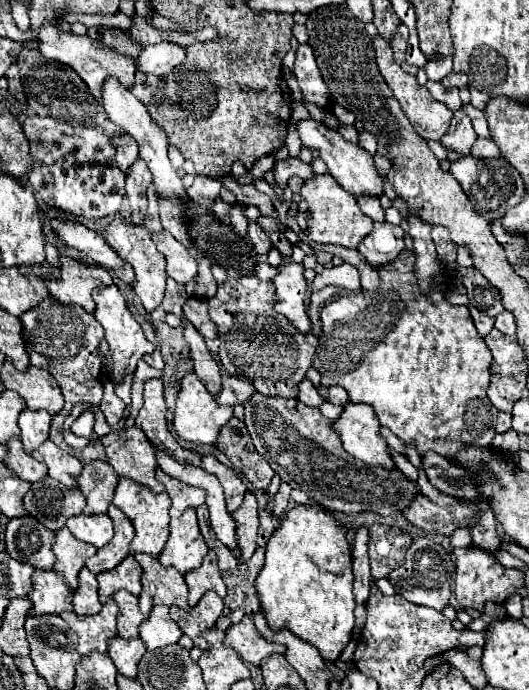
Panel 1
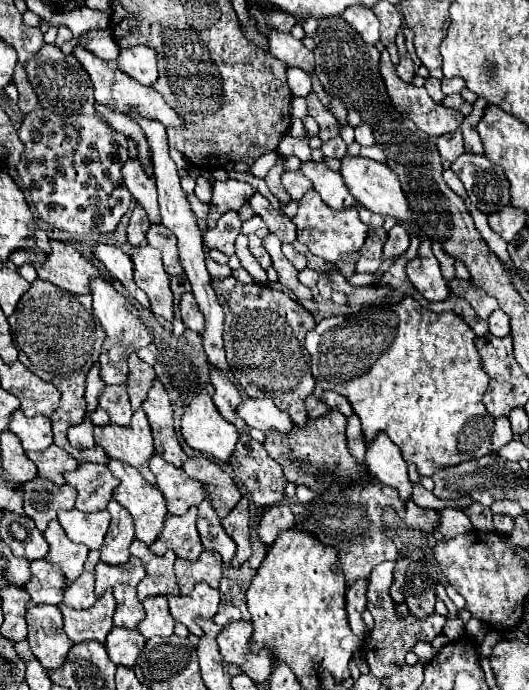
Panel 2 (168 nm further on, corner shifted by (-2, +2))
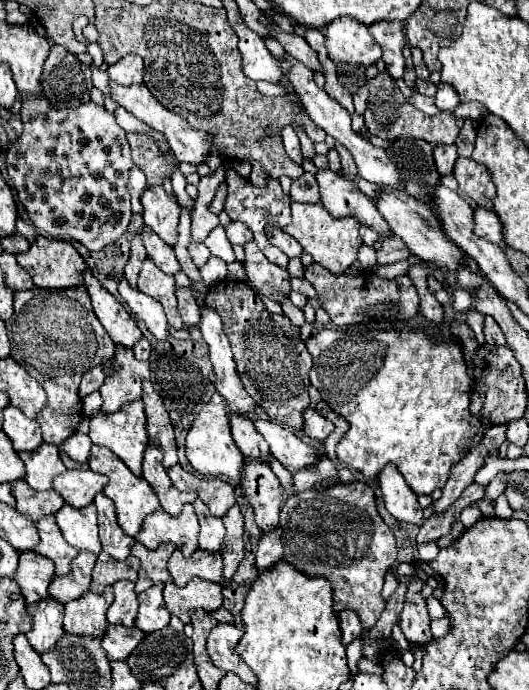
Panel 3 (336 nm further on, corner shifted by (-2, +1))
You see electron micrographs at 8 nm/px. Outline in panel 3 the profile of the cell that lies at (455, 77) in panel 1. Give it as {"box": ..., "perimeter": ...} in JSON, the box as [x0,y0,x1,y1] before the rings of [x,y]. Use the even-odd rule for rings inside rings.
{"box":[435,82,459,112],"perimeter":[[[441,82],[437,86],[437,94],[435,94],[435,106],[441,110],[441,112],[453,112],[459,104],[459,96],[455,94],[455,90],[451,90],[451,86],[447,86],[445,82]]]}

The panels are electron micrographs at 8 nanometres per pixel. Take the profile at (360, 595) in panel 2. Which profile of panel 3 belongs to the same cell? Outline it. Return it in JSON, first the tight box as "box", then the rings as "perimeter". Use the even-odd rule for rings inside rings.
{"box":[339,610,363,646],"perimeter":[[[343,610],[339,614],[339,628],[341,628],[341,638],[343,638],[345,646],[363,634],[363,628],[361,628],[357,614],[351,610]]]}

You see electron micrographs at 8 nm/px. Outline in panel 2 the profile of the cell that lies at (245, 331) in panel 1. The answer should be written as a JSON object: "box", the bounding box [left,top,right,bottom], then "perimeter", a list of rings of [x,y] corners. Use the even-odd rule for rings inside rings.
{"box":[211,275,315,425],"perimeter":[[[233,275],[211,281],[217,299],[225,311],[225,353],[229,371],[243,387],[247,397],[271,397],[275,405],[289,413],[293,423],[305,425],[305,397],[313,391],[315,379],[309,369],[309,353],[305,349],[305,335],[315,329],[313,315],[299,303],[289,299],[283,291],[267,289],[263,285],[245,285]]]}

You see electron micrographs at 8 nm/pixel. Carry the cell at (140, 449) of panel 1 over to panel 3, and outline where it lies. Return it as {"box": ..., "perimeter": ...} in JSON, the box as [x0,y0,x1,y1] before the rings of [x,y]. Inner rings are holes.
{"box":[89,400,147,476],"perimeter":[[[135,400],[135,402],[123,404],[113,414],[105,414],[103,410],[93,412],[89,438],[93,440],[93,444],[105,446],[111,452],[115,452],[127,464],[127,468],[133,470],[135,476],[141,476],[141,460],[143,460],[143,452],[147,448],[147,432],[145,430],[147,430],[147,424],[145,424],[145,414],[143,414],[143,402]]]}

